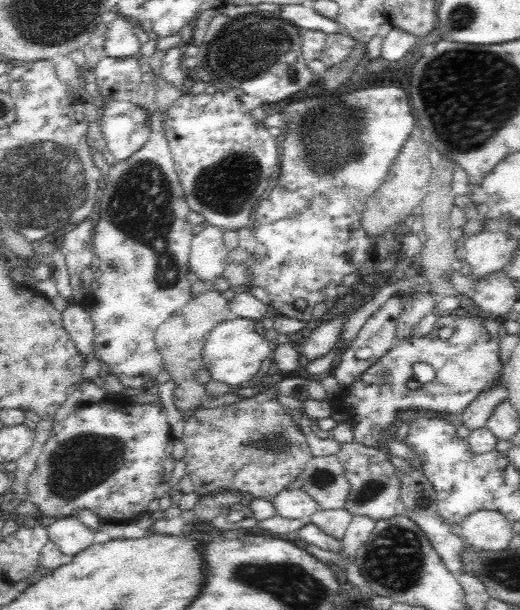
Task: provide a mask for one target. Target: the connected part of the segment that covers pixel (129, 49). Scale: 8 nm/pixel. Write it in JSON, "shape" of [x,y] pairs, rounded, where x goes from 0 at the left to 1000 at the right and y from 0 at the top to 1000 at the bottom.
{"shape":[[[238,26],[208,36],[202,52],[200,90],[212,95],[242,97],[263,93],[269,72],[260,57],[262,41]]]}

